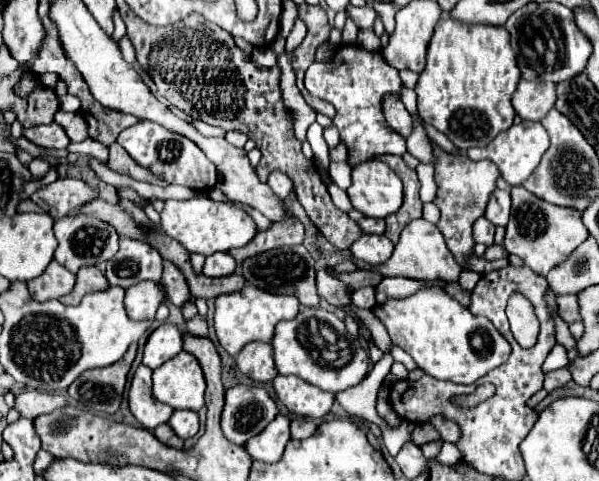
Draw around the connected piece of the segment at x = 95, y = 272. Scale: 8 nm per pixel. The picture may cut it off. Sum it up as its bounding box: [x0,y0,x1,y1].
[60,267,108,305]

